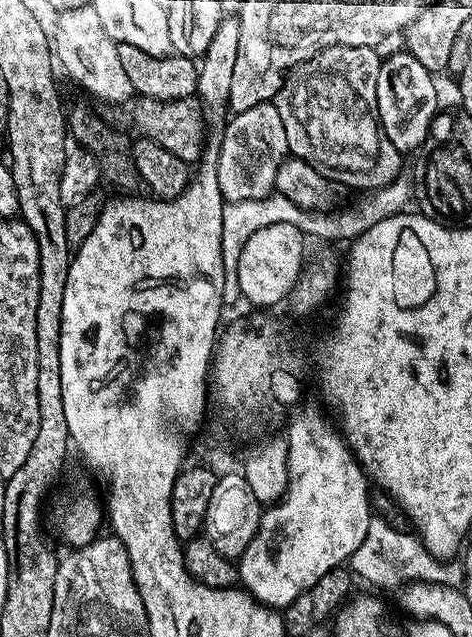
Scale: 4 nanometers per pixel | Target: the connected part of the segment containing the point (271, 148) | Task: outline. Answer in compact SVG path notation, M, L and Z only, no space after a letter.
M268 101L230 117L232 119L228 121L223 140L219 143L219 160L215 163L218 194L223 194L227 203L242 199L264 199L275 191L277 169L289 155L281 113L275 108L274 102Z

